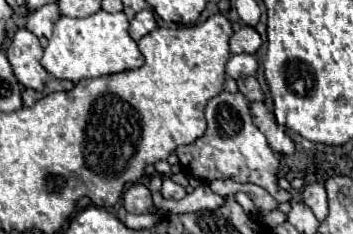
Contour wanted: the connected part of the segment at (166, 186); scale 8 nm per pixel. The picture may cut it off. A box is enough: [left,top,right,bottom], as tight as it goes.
[161,177,187,199]

